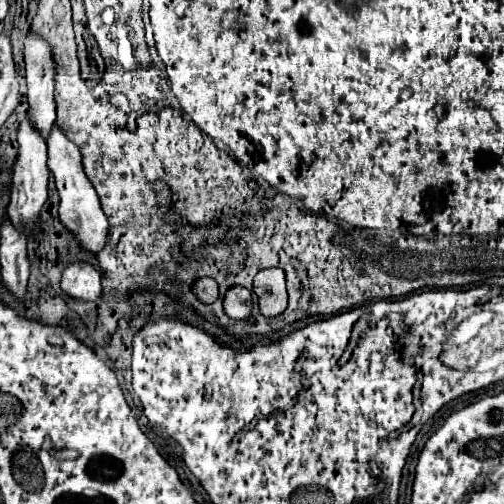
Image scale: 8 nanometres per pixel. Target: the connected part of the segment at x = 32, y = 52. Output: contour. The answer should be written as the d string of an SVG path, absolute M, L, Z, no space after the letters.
M29 34L25 40L25 64L27 64L27 100L29 100L29 120L31 126L47 142L55 126L55 100L53 100L53 54L47 42L39 36Z

